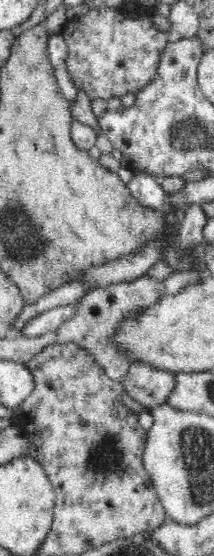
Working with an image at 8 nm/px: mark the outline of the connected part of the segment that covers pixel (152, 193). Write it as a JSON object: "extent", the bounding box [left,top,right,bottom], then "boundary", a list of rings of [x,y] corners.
{"extent":[127,173,168,210],"boundary":[[[135,173],[127,183],[127,188],[132,197],[148,209],[161,210],[168,204],[166,193],[162,190],[159,179],[148,173]]]}

